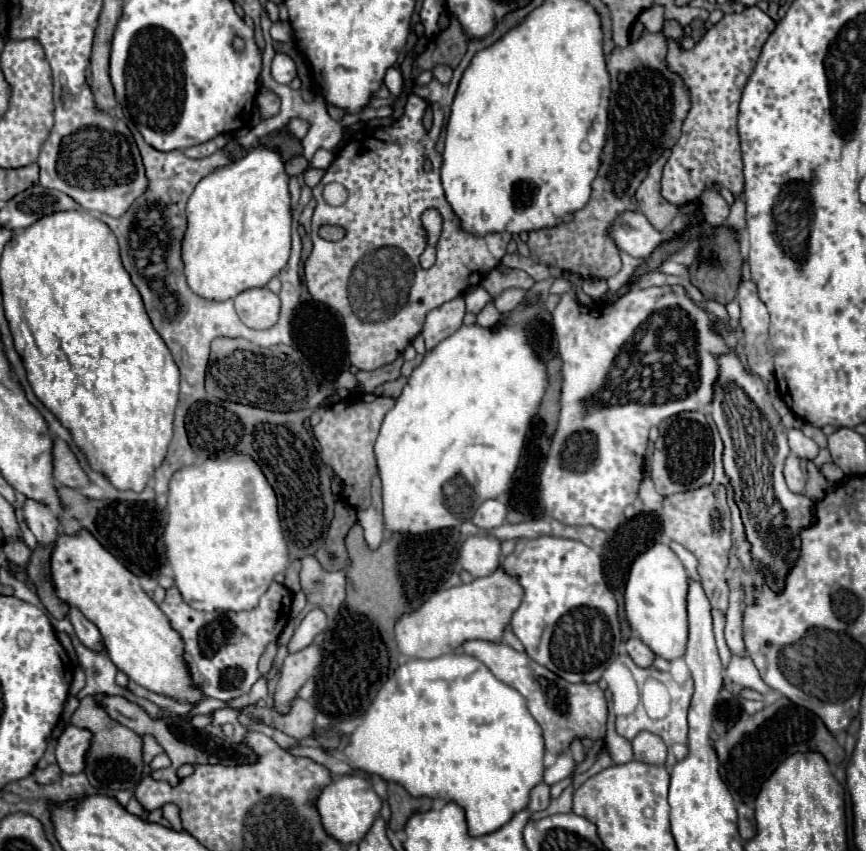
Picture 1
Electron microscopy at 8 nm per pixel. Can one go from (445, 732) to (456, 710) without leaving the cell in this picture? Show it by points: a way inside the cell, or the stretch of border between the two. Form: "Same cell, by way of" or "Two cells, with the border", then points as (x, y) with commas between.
Same cell, by way of (461, 723)

